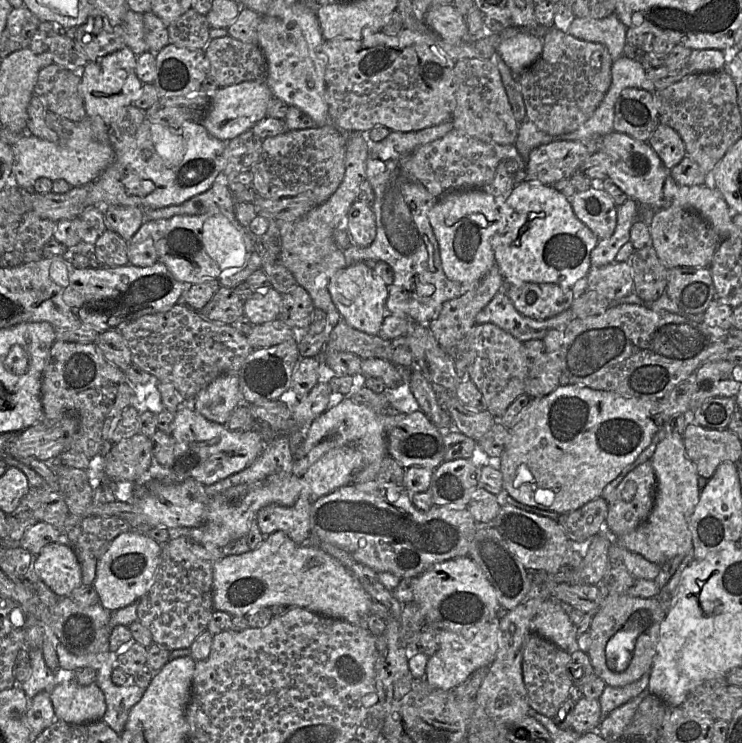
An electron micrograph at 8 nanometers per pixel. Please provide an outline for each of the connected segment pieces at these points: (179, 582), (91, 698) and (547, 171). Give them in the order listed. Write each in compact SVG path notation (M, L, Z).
M185 537L171 538L162 547L161 559L148 592L138 601L138 621L152 634L153 642L169 650L190 648L195 639L208 630L215 610L213 604L213 571L216 562L223 557L221 549L206 549L203 545Z
M66 681L56 684L49 694L56 718L70 724L96 722L106 712L104 693L96 683L82 686Z
M556 140L533 149L526 162L526 180L553 185L569 179L592 154L579 140Z

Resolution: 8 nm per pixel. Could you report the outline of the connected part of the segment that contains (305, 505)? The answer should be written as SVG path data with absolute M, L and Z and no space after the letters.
M299 497L292 506L267 505L256 516L258 526L264 536L282 531L296 544L307 544L310 536L311 499Z

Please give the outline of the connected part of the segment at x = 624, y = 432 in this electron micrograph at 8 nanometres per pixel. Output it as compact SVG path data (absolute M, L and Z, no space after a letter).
M574 384L559 385L552 393L532 398L527 410L521 416L519 422L510 430L510 438L500 456L500 471L502 473L503 489L514 500L542 510L564 514L575 511L586 503L602 497L604 487L612 482L621 471L632 464L637 457L650 445L654 435L663 427L665 419L661 411L660 400L641 400L632 397L623 397L613 392L594 390L589 387Z

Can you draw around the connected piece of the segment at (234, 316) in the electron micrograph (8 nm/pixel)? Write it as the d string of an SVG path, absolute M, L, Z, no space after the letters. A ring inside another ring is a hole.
M221 285L199 313L210 321L231 325L244 316L244 302L235 293L234 288Z

